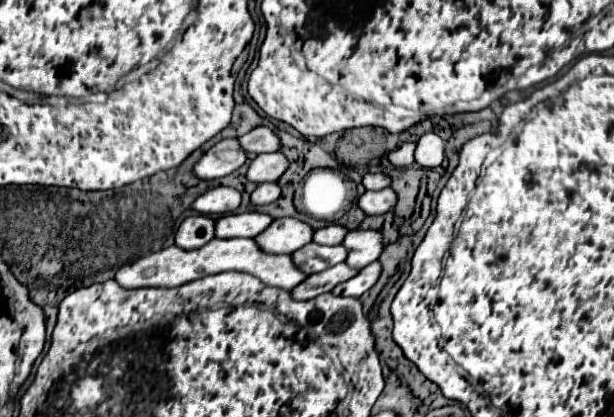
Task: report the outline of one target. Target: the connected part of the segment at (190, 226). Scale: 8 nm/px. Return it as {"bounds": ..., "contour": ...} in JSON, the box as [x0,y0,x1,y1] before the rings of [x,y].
{"bounds":[175,216,213,250],"contour":[[[189,216],[181,222],[177,234],[175,234],[175,244],[185,250],[199,248],[207,244],[213,238],[213,220],[209,216]]]}

